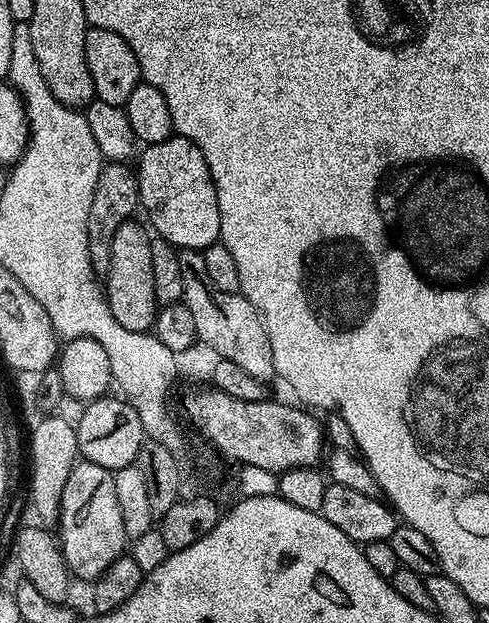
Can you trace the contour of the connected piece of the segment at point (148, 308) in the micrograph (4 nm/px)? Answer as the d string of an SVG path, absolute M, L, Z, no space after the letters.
M129 220L117 228L109 252L109 272L105 275L105 293L109 312L117 319L117 324L129 328L129 332L148 333L155 325L157 303L153 292L153 252L152 235L146 225L138 226L138 221Z

